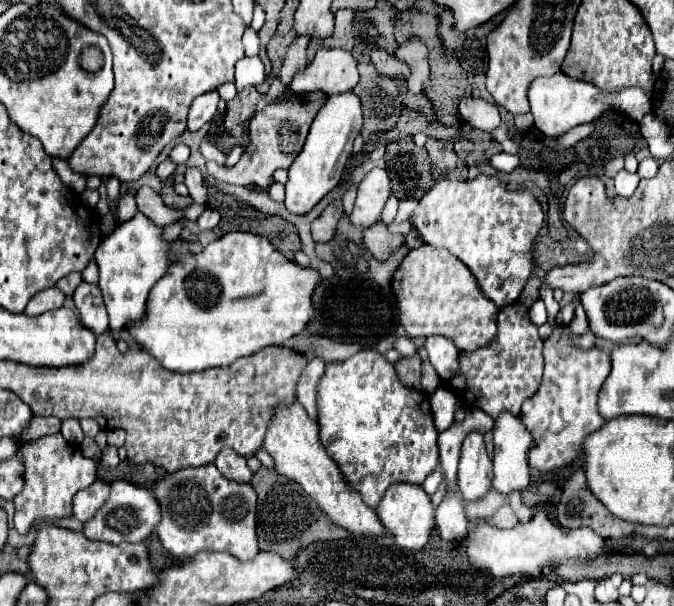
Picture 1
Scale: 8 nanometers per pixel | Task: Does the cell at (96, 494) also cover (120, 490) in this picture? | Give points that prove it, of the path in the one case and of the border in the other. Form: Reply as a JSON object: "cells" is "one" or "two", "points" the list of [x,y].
{"cells":"two","points":[[84,524],[92,521],[93,517],[96,517],[97,511],[106,505],[110,497],[110,483]]}

